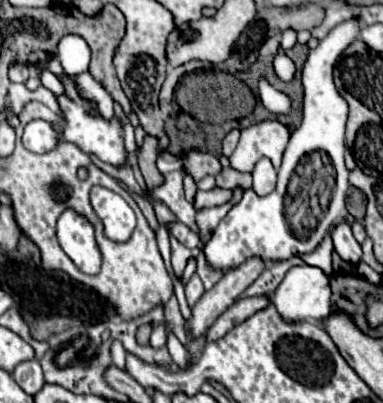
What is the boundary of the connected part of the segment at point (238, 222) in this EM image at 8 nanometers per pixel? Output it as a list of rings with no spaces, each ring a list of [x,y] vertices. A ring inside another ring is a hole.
[[[350,18],[350,20],[342,22],[340,26],[336,26],[324,40],[320,40],[320,44],[314,50],[310,50],[308,60],[302,70],[304,118],[302,118],[302,124],[292,130],[290,142],[288,142],[284,158],[282,158],[282,166],[278,170],[278,184],[276,184],[274,192],[270,192],[268,196],[258,196],[254,190],[244,190],[242,202],[236,204],[226,214],[226,218],[216,226],[212,238],[208,240],[208,244],[204,248],[204,254],[206,254],[206,260],[210,266],[234,268],[252,256],[260,256],[264,262],[270,262],[270,260],[286,260],[294,254],[308,254],[320,244],[320,240],[326,236],[328,228],[342,216],[346,190],[350,186],[348,170],[344,166],[344,152],[346,152],[344,126],[346,126],[346,118],[348,118],[348,104],[334,86],[332,70],[334,70],[338,56],[346,50],[346,46],[350,42],[356,40],[358,32],[360,32],[358,18]]]

